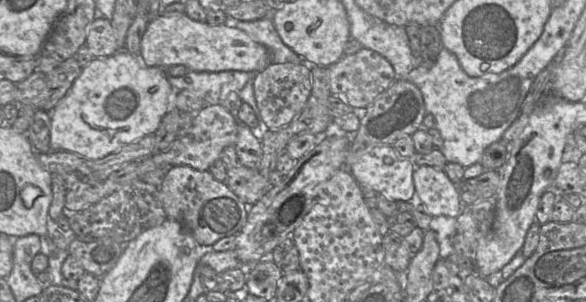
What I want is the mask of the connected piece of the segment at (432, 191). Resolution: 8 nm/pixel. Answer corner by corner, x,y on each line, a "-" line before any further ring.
418,166
414,168
413,181
416,190
417,202
422,205
424,210
432,217
444,215
457,218
462,212
458,187
446,175
444,169
432,166

